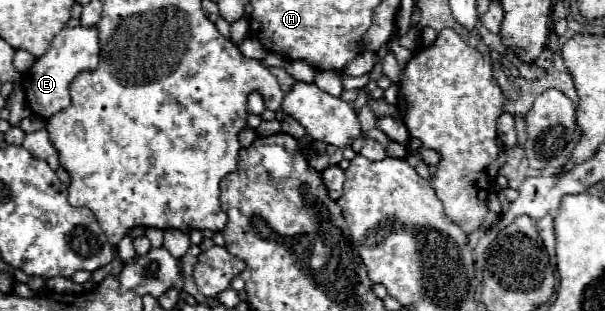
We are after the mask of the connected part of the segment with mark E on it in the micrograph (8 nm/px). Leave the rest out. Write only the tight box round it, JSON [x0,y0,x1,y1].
[22,26,98,118]

